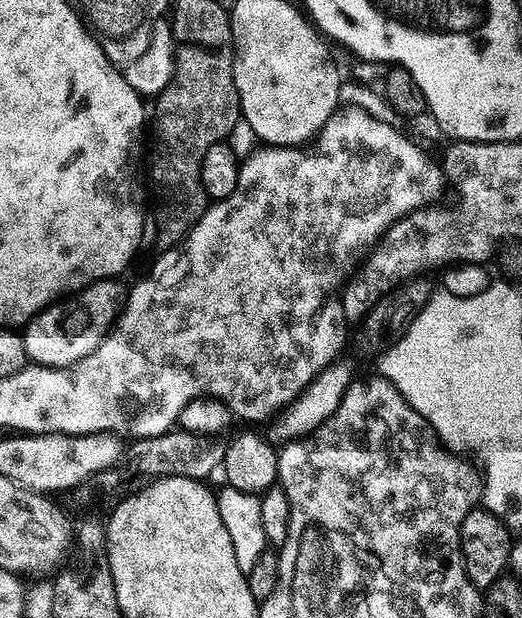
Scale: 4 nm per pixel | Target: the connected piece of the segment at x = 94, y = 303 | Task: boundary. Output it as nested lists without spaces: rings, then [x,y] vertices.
[[[103,278],[84,287],[77,304],[69,300],[64,304],[52,304],[36,314],[22,331],[28,359],[37,366],[74,366],[77,360],[89,356],[111,333],[117,315],[126,303],[127,288],[118,279]]]

